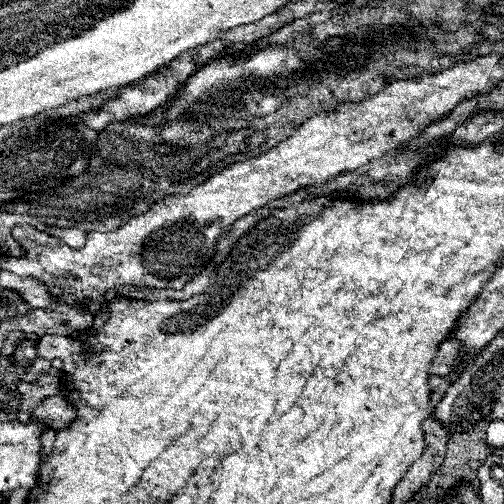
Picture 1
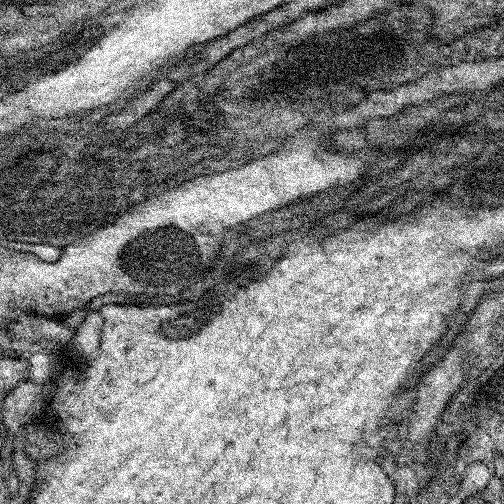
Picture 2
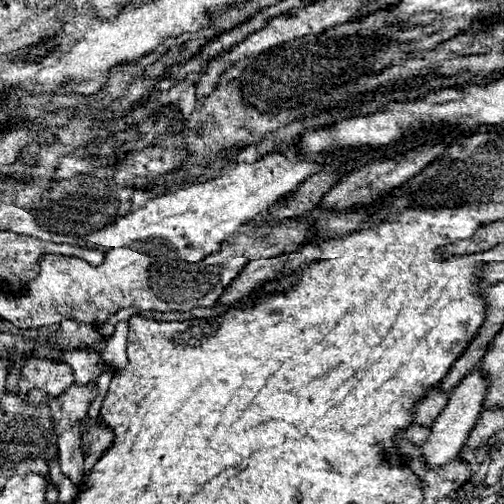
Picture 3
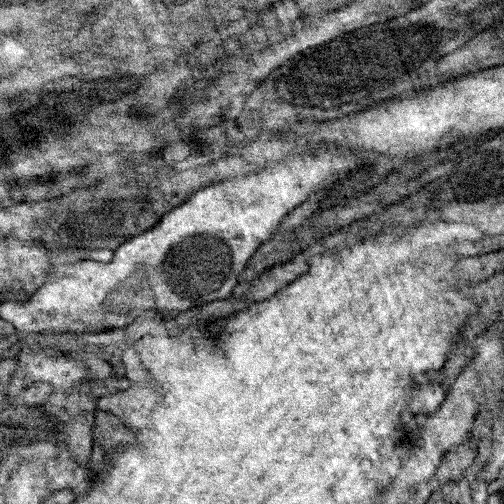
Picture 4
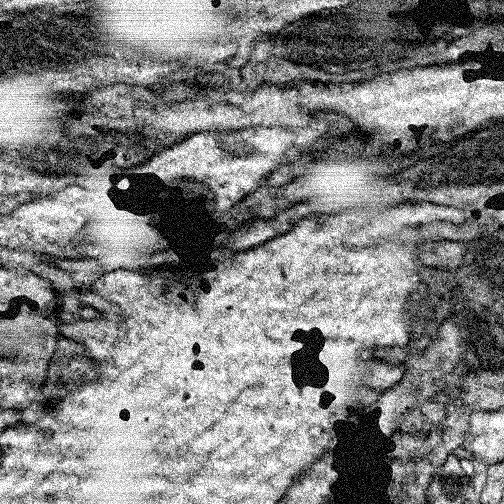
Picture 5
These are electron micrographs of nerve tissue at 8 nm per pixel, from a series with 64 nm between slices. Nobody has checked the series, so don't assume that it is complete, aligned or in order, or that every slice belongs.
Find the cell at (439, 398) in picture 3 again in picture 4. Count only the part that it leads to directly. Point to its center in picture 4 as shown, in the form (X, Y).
(427, 399)

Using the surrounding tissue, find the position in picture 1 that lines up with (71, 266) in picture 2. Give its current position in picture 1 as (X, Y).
(94, 254)

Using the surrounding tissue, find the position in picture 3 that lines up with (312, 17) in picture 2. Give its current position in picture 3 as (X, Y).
(283, 22)

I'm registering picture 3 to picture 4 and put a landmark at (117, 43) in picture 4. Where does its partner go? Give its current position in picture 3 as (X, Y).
(81, 48)

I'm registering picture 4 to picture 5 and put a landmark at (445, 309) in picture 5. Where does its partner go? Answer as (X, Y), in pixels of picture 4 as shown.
(475, 325)

